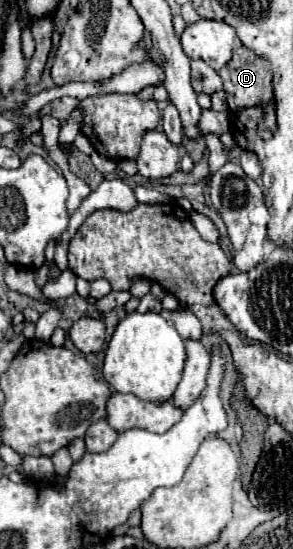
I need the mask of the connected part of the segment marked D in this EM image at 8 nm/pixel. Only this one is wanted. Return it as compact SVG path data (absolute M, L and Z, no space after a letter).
M239 46L239 48L235 48L233 58L219 70L219 76L221 76L225 92L227 92L229 110L233 114L237 114L243 108L263 104L265 114L263 114L263 122L261 122L259 128L267 128L267 130L275 132L277 120L275 120L275 96L273 96L273 86L271 86L271 78L273 78L271 64L265 58L261 58L259 54L255 54L253 50L245 48L245 46Z

